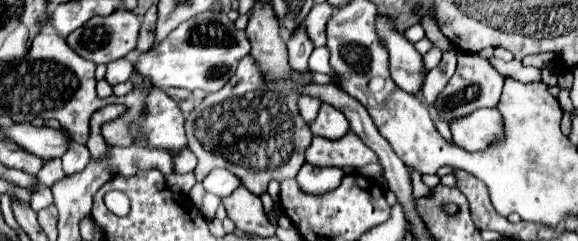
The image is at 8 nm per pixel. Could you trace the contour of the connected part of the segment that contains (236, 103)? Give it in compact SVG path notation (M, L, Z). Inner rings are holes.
M246 56L240 64L234 76L220 88L218 92L208 94L188 116L186 116L186 136L188 136L188 148L198 158L198 182L206 178L206 174L214 168L226 168L234 176L240 178L240 182L254 192L256 196L262 196L268 190L268 184L272 180L288 180L298 174L298 170L304 164L304 150L308 148L312 140L312 132L308 130L306 122L298 114L298 96L286 86L280 84L268 84L262 80L258 68L254 66L254 60Z

